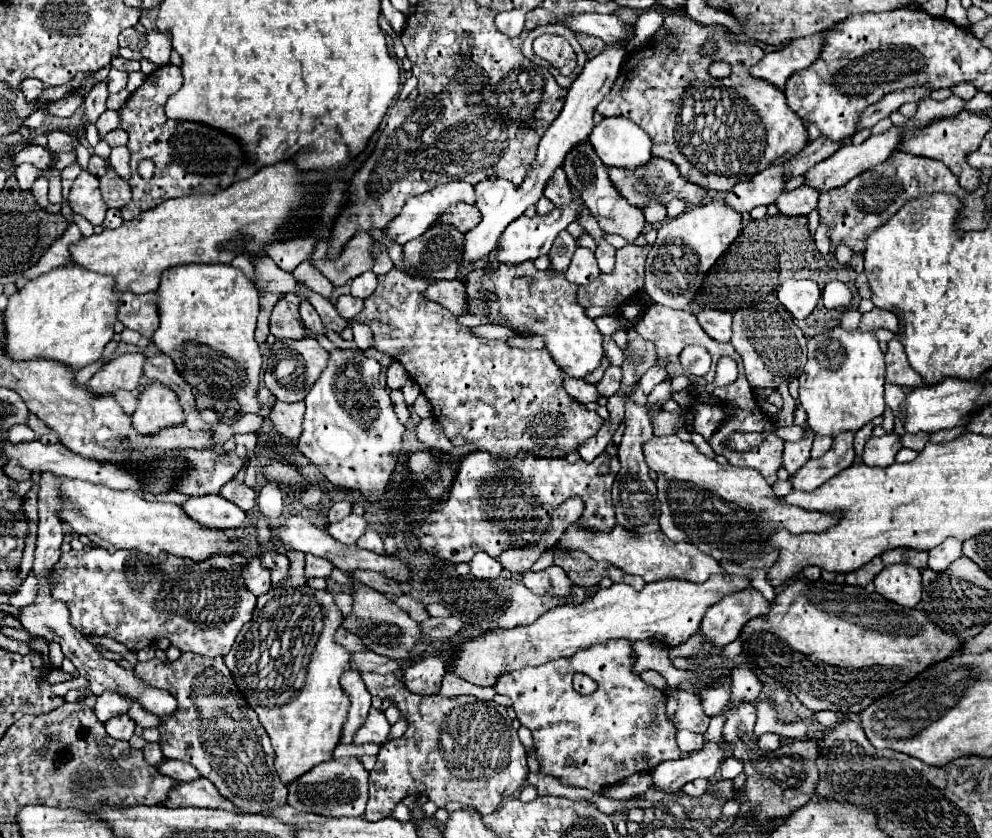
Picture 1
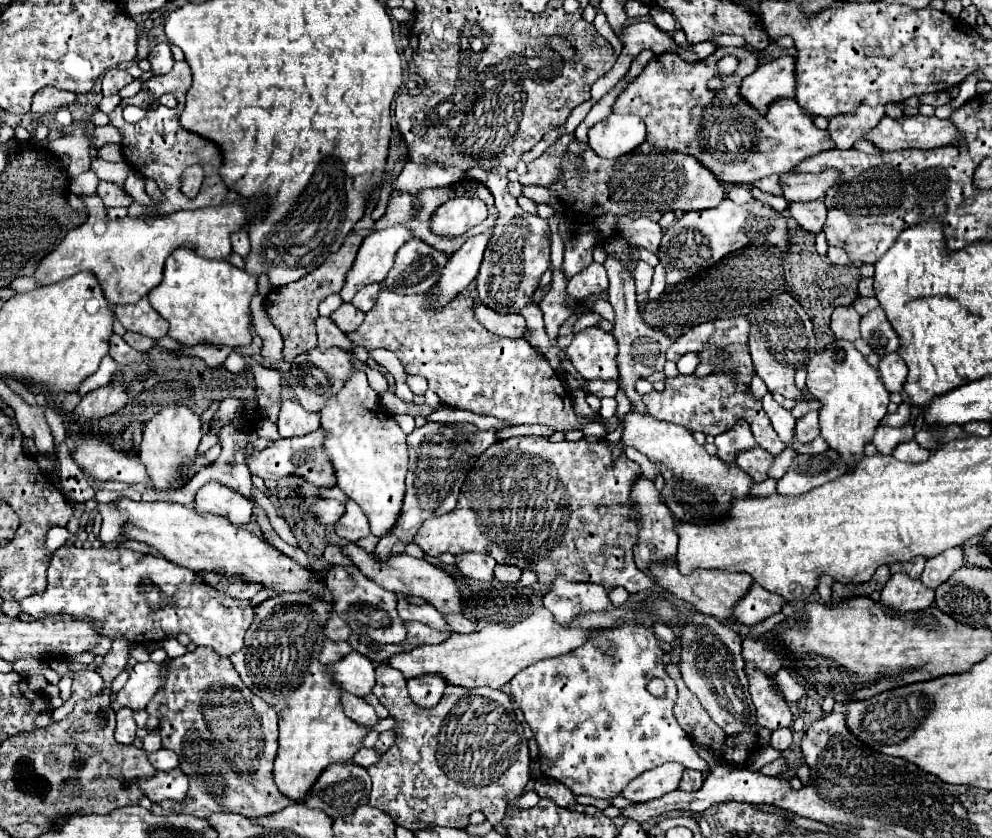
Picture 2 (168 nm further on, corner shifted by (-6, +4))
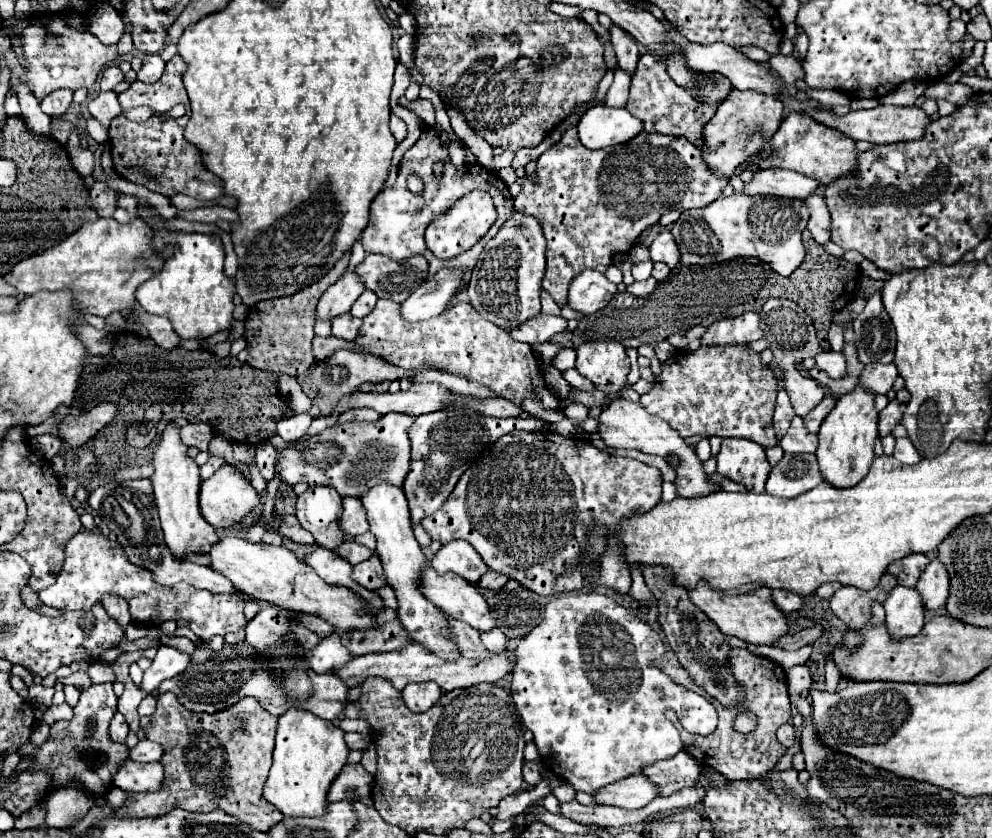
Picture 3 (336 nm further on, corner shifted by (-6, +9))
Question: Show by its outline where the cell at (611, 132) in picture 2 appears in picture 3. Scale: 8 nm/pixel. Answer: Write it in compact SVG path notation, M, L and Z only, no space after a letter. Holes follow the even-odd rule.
M592 106L578 122L580 142L590 150L624 144L642 132L642 120L626 108Z

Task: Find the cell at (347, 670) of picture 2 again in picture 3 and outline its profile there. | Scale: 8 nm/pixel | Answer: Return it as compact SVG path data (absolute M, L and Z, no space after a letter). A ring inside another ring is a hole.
M330 634L324 638L324 642L320 642L320 646L308 652L310 670L314 670L316 674L330 674L334 672L334 668L344 666L346 662L354 660L350 650L342 646L338 638L340 638L338 634Z

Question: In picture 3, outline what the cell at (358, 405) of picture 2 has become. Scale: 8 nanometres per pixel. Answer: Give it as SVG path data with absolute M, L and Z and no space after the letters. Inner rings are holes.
M384 480L384 482L368 488L360 496L360 502L366 508L370 532L378 540L376 552L380 554L380 560L384 562L384 572L386 572L388 586L392 586L396 590L398 618L400 618L402 626L412 634L412 638L416 642L428 646L430 650L434 650L442 658L448 658L448 660L458 658L460 656L458 648L448 640L444 612L440 612L432 602L428 602L418 590L418 578L420 578L420 570L426 566L426 556L422 554L420 546L418 546L418 542L412 534L408 502L404 498L404 490L400 486L394 486L394 484Z

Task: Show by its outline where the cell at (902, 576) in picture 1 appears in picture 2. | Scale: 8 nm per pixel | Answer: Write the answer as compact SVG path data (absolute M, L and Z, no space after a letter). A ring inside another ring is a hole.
M894 573L890 581L882 589L880 603L888 609L910 613L910 611L922 611L930 607L934 601L934 591L924 587L920 579L910 579L904 573Z

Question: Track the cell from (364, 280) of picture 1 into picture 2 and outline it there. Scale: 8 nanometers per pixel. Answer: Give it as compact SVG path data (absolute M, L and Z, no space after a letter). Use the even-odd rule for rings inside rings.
M378 283L360 289L360 291L356 293L356 297L352 299L352 305L356 305L356 309L360 309L360 311L364 311L364 313L370 311L370 309L374 307L374 303L376 303L378 291L380 291L380 285L378 285Z

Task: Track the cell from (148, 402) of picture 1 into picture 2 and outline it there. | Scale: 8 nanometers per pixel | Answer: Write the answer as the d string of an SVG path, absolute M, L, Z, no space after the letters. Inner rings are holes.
M168 405L144 425L140 459L154 483L154 491L176 491L184 487L184 483L174 481L176 471L180 471L180 463L188 463L188 459L196 455L196 447L200 439L202 439L200 417L192 413L186 405Z

